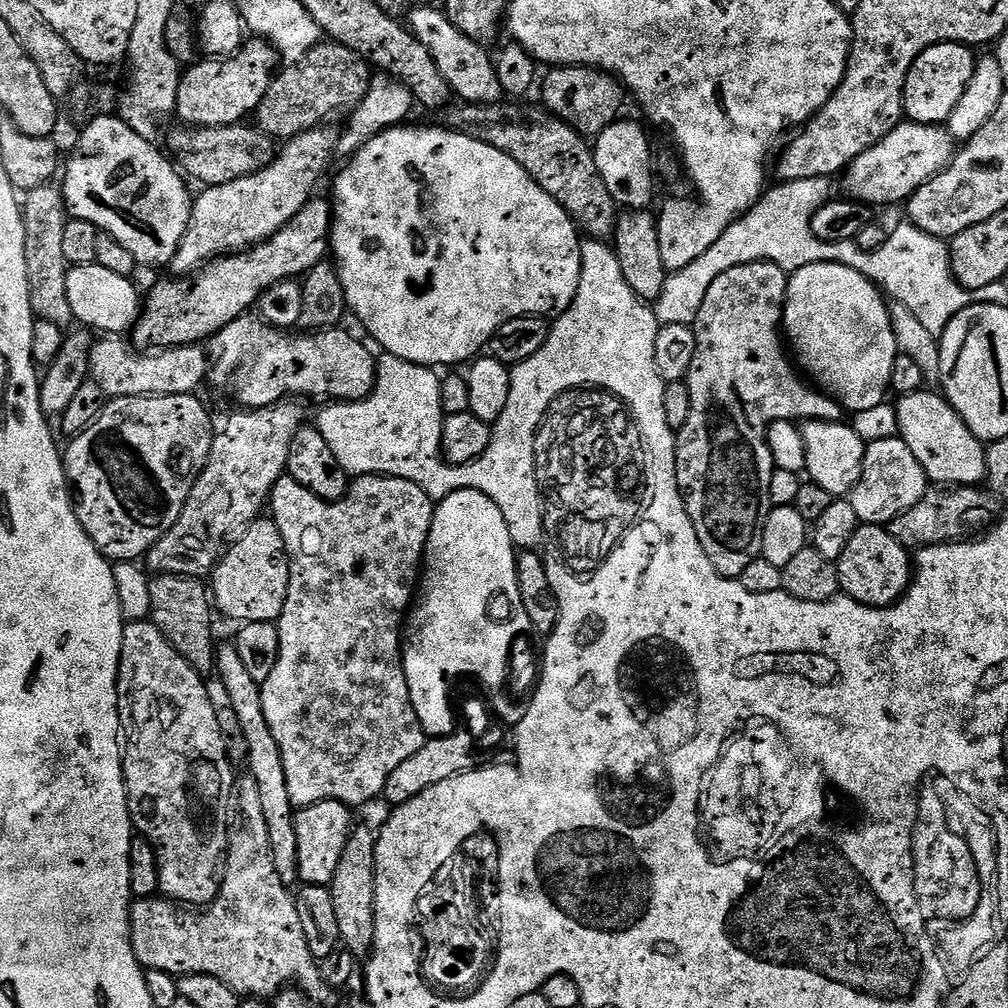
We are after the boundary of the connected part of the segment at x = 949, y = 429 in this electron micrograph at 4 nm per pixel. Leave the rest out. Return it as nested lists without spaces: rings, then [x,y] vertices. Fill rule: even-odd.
[[[921,390],[895,401],[898,414],[898,435],[910,446],[914,458],[926,470],[936,486],[980,486],[988,475],[988,454],[985,445],[973,434],[970,426],[953,410],[939,391]]]

